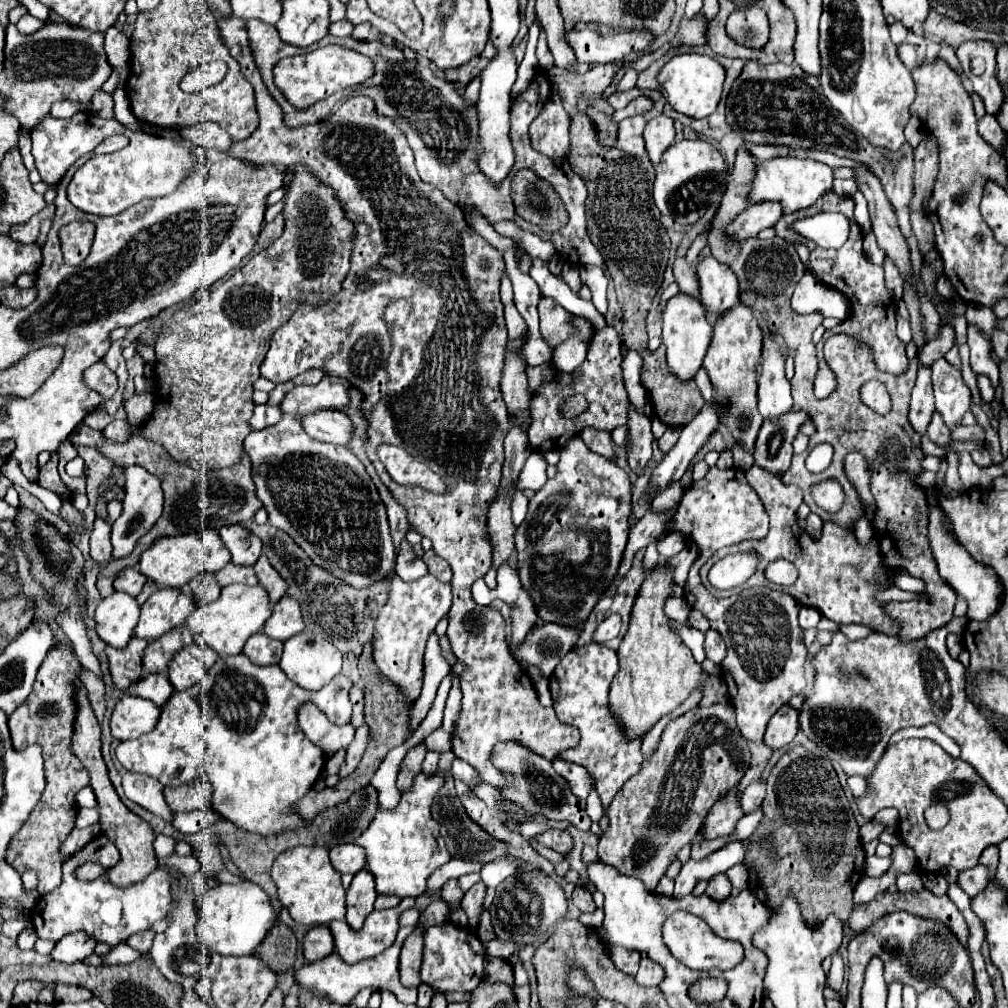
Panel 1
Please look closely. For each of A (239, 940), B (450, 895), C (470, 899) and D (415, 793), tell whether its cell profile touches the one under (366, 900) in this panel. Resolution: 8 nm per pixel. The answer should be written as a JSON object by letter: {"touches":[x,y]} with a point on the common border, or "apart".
{"A":"apart","B":"apart","C":"apart","D":{"touches":[373,879]}}

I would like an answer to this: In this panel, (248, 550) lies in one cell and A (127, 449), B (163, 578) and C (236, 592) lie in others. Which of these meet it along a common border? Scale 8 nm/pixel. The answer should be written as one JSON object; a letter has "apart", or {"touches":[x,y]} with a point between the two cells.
{"A":{"touches":[233,524]},"B":{"touches":[224,545]},"C":"apart"}

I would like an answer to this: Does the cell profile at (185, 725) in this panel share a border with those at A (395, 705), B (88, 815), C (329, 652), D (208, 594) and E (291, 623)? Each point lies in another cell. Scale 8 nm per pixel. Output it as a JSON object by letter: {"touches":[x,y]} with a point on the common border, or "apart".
{"A":{"touches":[297,802]},"B":"apart","C":{"touches":[301,686]},"D":"apart","E":"apart"}

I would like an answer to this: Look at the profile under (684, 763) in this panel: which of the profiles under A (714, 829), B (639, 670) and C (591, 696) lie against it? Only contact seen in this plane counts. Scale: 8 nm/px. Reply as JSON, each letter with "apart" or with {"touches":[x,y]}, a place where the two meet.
{"A":{"touches":[713,806]},"B":{"touches":[714,706]},"C":{"touches":[616,793]}}

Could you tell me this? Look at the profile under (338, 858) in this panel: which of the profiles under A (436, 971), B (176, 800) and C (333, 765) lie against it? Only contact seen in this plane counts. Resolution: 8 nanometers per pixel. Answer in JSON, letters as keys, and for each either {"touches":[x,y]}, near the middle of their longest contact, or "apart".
{"A":"apart","B":"apart","C":"apart"}

